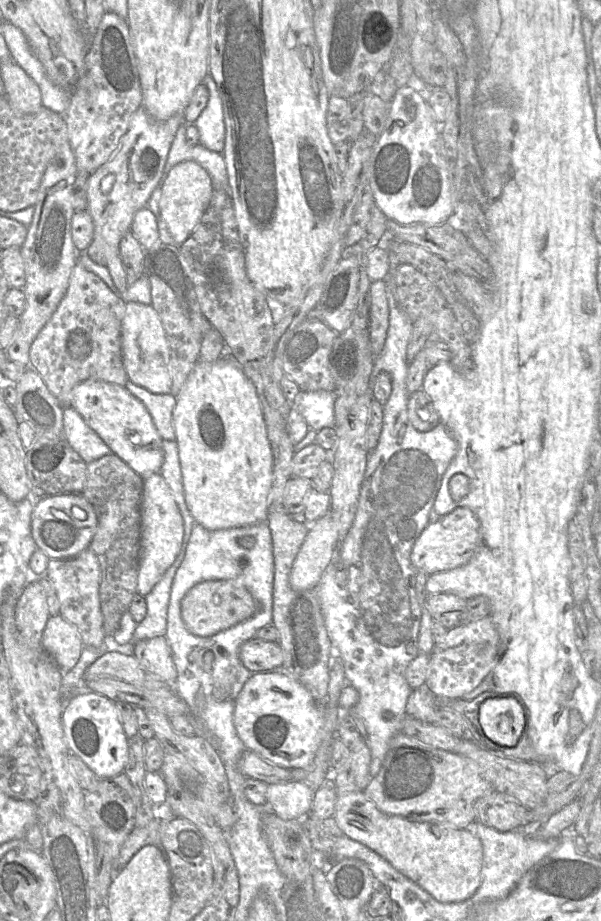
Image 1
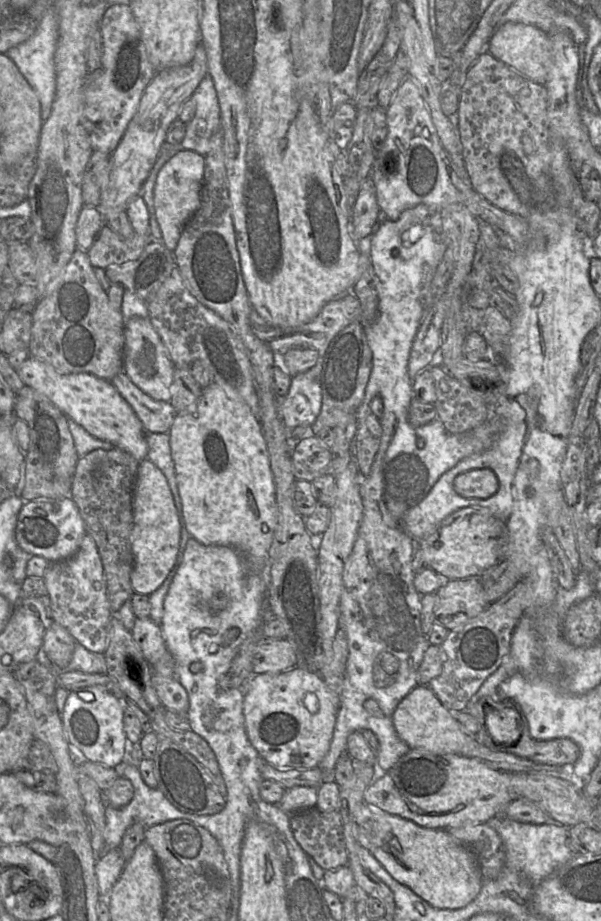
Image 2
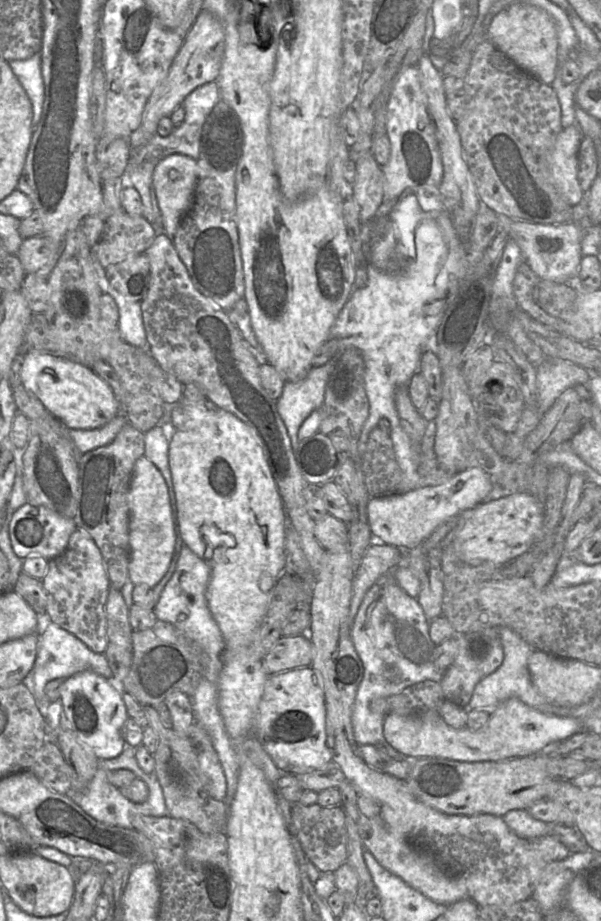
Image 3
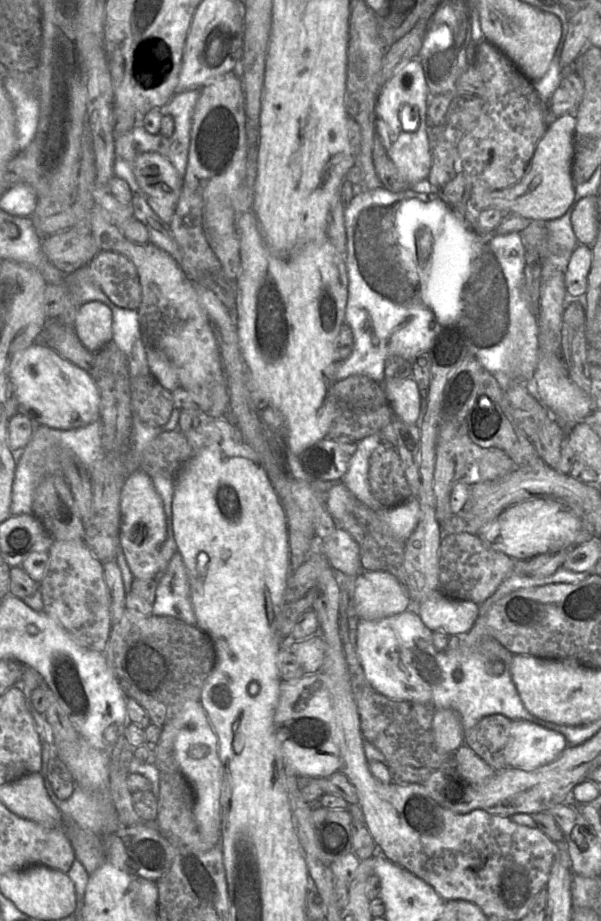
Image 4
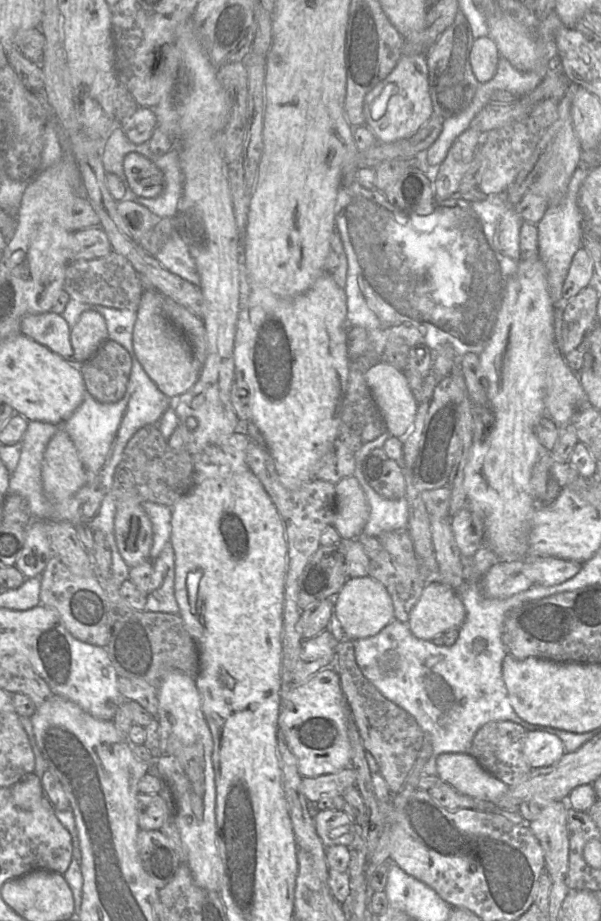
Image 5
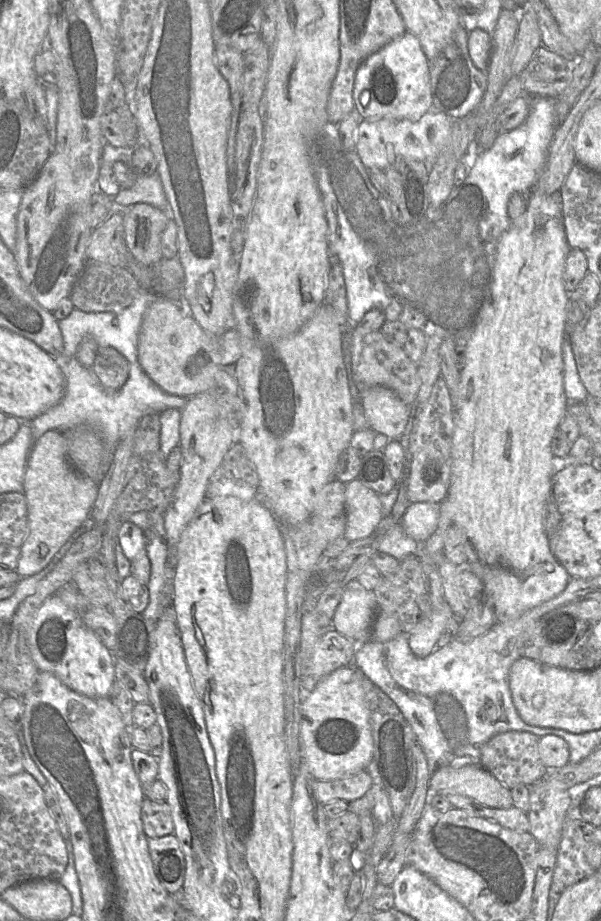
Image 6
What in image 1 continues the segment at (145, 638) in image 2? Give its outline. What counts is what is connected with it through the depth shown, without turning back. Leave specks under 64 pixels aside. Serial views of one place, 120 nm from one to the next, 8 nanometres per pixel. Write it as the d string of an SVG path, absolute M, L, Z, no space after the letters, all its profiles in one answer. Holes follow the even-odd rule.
M164 635L133 642L133 646L134 657L146 671L173 685L177 678L177 669Z

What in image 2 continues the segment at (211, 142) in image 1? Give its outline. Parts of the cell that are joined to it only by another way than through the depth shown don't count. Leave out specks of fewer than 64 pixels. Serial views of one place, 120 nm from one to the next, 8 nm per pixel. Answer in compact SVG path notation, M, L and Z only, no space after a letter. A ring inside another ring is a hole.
M208 73L192 95L196 104L193 119L186 124L186 133L180 144L165 141L161 150L169 147L192 150L204 158L211 149L211 137L221 129L221 110L212 76Z

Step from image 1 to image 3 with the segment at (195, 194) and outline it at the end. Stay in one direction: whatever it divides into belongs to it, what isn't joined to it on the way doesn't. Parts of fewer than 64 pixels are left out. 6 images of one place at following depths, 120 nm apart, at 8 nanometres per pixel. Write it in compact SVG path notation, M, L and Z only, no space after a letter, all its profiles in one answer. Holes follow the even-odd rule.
M175 153L165 157L154 169L152 187L162 216L162 231L170 238L193 204L196 182L197 161L183 154Z

